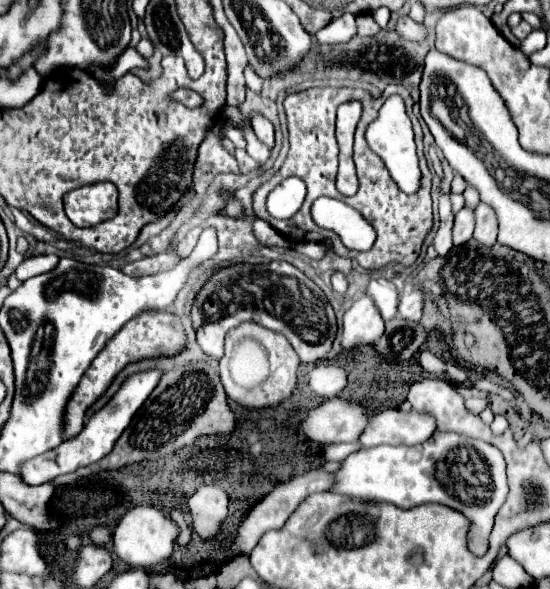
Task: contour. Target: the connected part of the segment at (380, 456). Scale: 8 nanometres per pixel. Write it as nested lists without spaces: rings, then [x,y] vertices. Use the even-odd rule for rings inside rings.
[[[434,432],[430,440],[418,446],[374,446],[374,448],[360,448],[352,452],[342,466],[334,472],[334,484],[330,492],[356,498],[356,500],[376,500],[376,502],[390,502],[396,504],[398,508],[414,508],[420,504],[428,502],[438,502],[446,504],[450,508],[456,508],[458,512],[466,514],[472,520],[472,530],[470,530],[470,540],[468,546],[476,554],[486,552],[486,538],[488,532],[492,530],[494,516],[498,508],[504,504],[506,494],[508,494],[508,484],[506,484],[506,472],[504,472],[504,456],[498,448],[466,438],[460,434],[444,434],[444,432]]]

